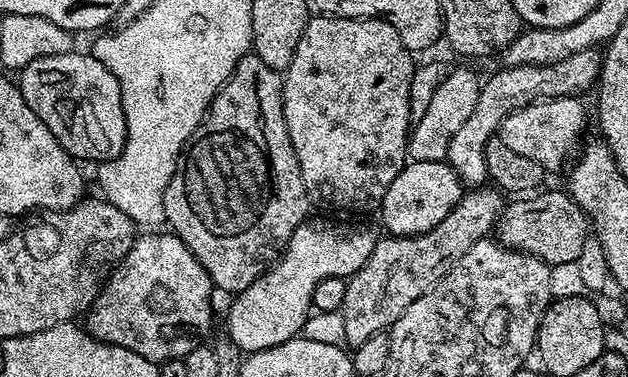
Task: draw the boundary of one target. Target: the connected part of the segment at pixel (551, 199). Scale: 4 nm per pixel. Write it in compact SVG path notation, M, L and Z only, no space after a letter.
M539 191L529 198L514 198L505 205L496 225L496 239L506 248L535 256L551 266L580 258L588 237L588 217L565 191Z

